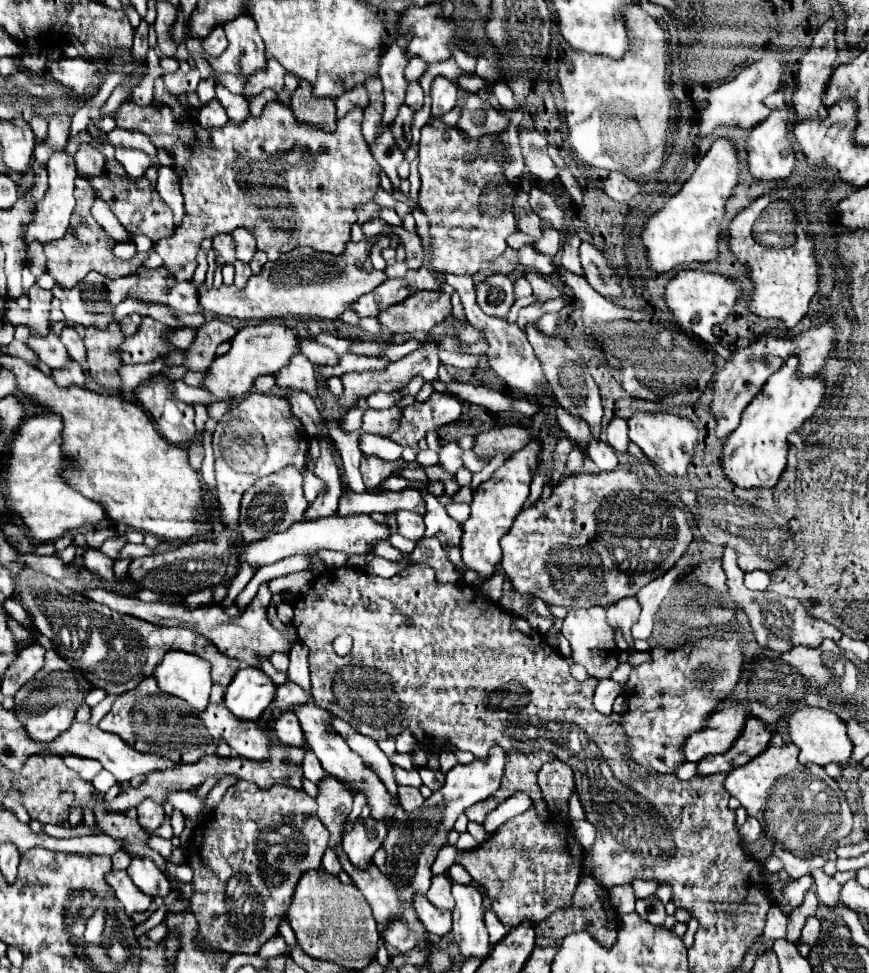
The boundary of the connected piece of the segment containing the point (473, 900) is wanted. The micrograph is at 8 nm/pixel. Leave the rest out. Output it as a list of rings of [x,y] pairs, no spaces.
[[[451,879],[451,887],[457,903],[453,911],[453,935],[461,953],[465,957],[487,957],[491,945],[483,921],[481,893],[471,885],[459,885],[455,879]]]

